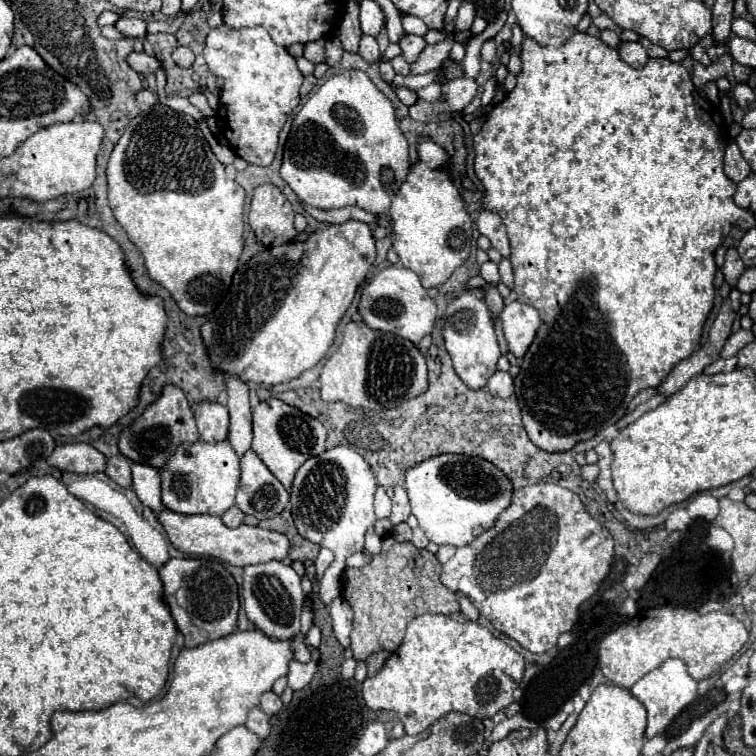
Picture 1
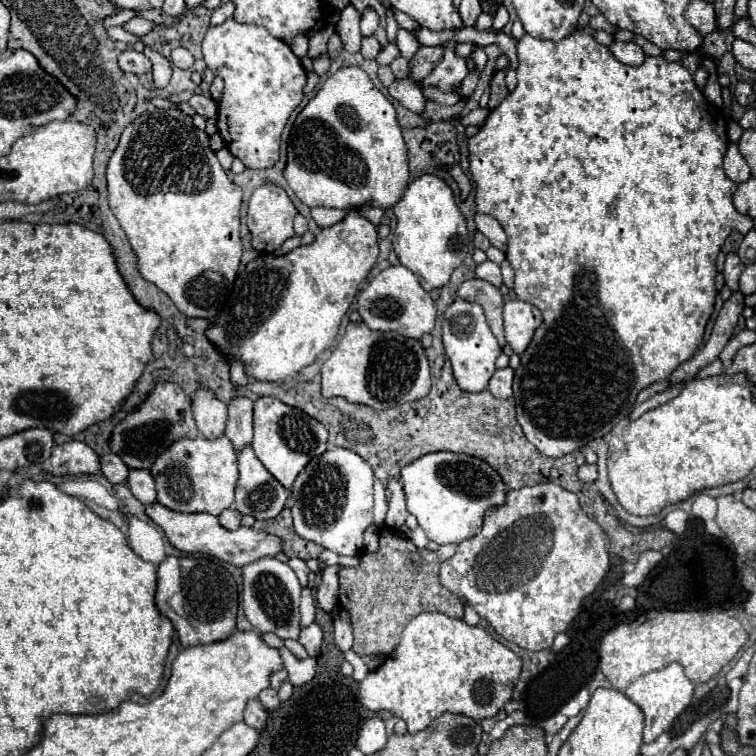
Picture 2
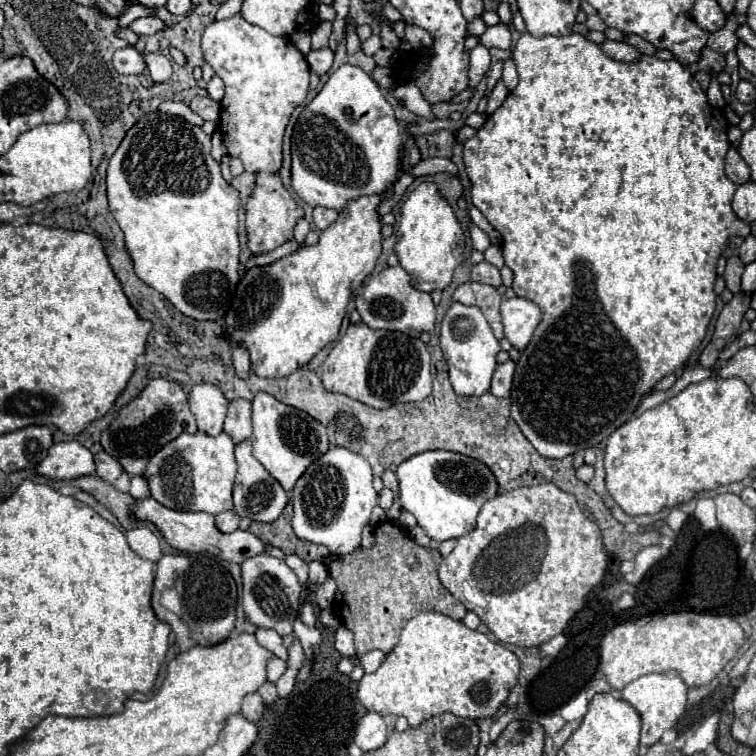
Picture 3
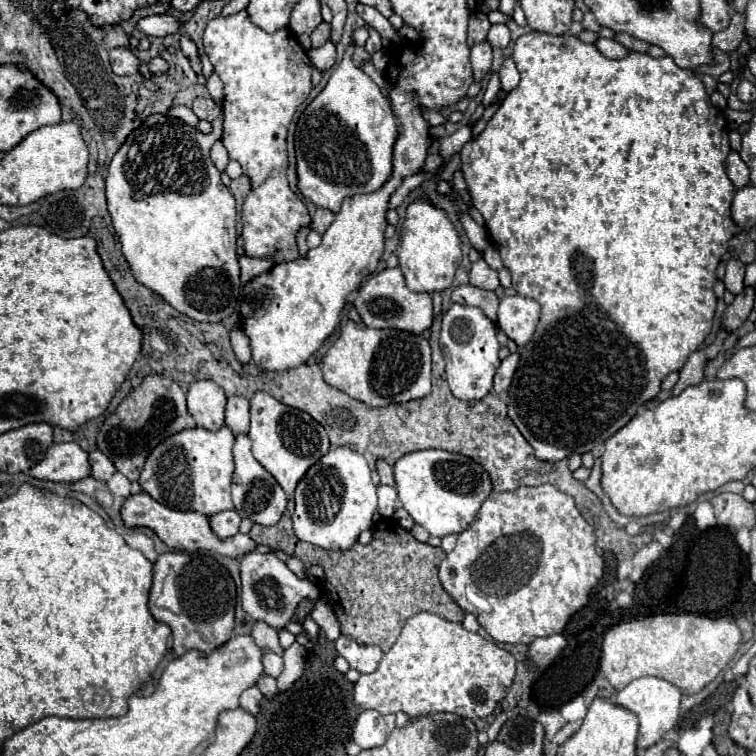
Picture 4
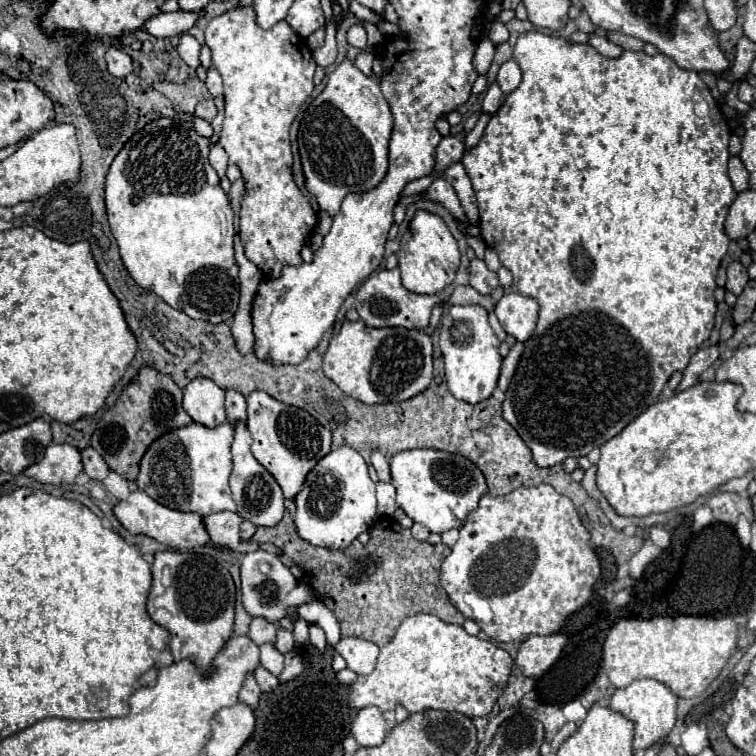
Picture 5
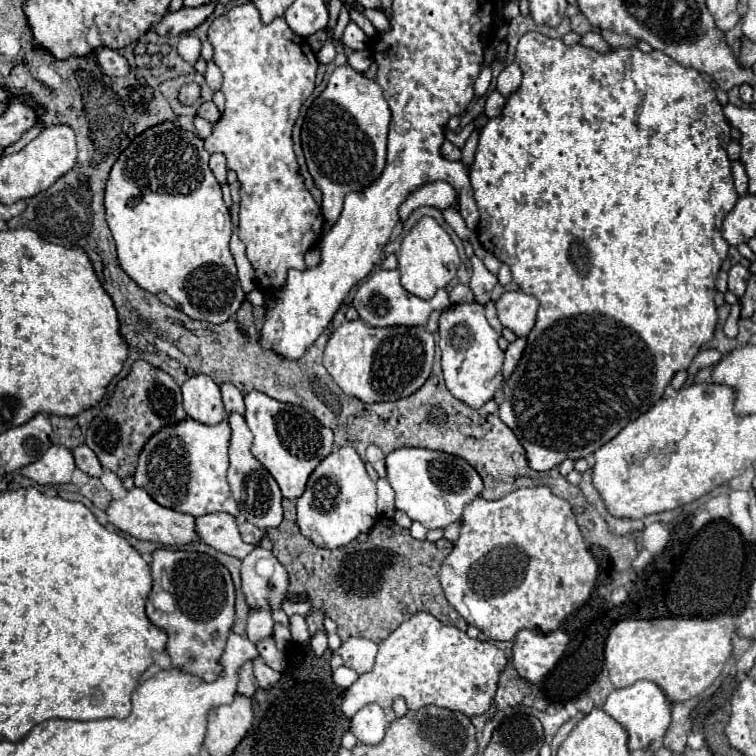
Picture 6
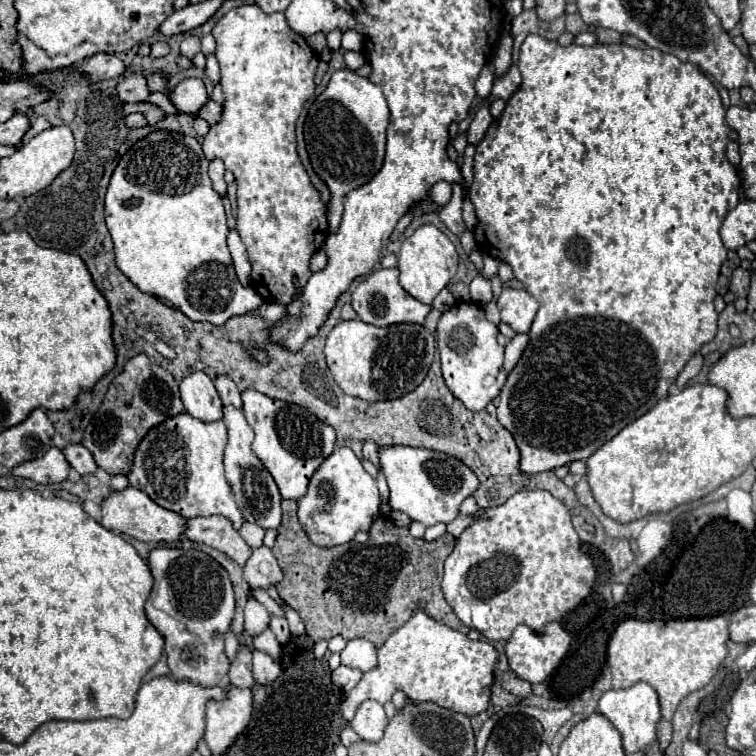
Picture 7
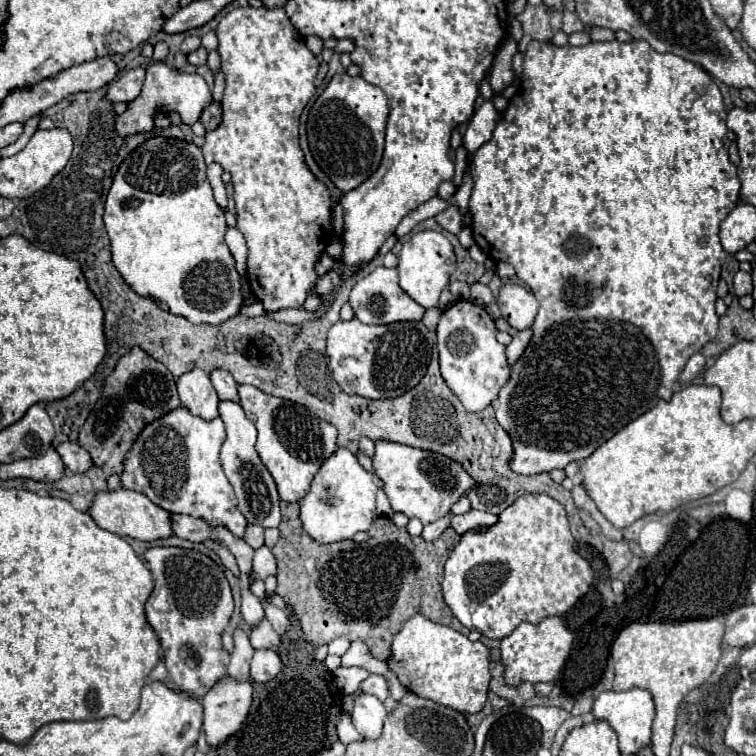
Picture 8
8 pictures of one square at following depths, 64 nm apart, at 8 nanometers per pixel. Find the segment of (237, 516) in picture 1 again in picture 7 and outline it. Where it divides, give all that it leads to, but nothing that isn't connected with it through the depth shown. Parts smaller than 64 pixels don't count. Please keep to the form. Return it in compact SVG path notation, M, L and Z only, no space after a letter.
M208 516L208 518L184 518L186 528L184 536L192 542L208 544L232 560L236 560L242 568L246 566L248 558L252 556L252 548L240 538L238 532L234 532L232 524L226 518L220 516Z

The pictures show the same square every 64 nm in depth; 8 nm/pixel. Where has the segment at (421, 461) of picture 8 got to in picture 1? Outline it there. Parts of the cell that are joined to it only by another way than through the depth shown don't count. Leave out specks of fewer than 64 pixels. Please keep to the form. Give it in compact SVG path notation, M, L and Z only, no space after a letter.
M440 454L422 460L406 470L404 488L410 498L412 514L430 542L464 546L480 536L498 514L510 504L512 484L490 462L464 454Z

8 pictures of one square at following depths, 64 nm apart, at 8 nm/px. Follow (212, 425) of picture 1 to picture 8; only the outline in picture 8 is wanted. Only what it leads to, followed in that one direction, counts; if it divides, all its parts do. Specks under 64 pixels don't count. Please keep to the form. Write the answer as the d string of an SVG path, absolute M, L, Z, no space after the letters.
M194 368L178 378L178 394L188 410L204 420L212 420L218 416L218 394L210 382L210 376Z

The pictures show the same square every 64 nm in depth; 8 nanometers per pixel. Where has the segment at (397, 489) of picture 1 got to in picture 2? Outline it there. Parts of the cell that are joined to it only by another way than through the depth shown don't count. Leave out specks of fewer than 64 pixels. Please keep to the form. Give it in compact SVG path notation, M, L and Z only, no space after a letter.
M388 478L386 488L392 492L390 508L388 508L388 514L386 514L386 524L388 524L390 528L398 530L400 526L404 526L404 520L406 520L406 516L408 516L406 502L404 502L404 492L402 492L402 484L400 484L400 480L396 480L396 478Z

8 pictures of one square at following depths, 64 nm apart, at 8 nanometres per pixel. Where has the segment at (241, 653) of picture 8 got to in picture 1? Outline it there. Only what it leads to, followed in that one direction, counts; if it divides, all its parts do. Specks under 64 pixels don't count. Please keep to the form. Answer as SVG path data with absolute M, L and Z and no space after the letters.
M258 706L252 708L252 710L248 712L246 728L252 730L258 738L266 738L266 736L268 736L268 730L270 730L270 718L268 718L268 714L264 714Z

